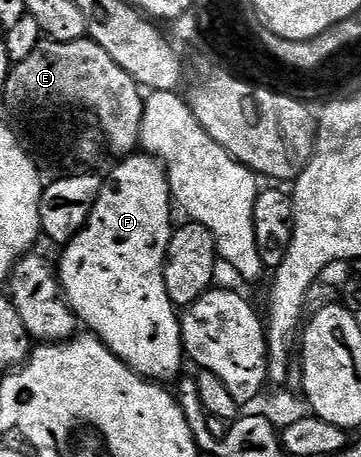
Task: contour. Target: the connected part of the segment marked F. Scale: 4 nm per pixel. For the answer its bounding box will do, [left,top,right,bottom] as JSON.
[58,154,186,382]

